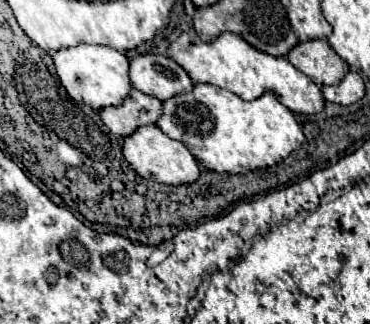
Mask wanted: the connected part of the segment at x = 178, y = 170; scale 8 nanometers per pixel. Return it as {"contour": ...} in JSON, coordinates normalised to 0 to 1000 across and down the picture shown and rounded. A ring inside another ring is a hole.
{"contour":[[[386,386],[376,392],[365,410],[354,410],[338,435],[332,435],[332,478],[343,491],[343,503],[386,546],[403,559],[424,559],[424,565],[451,565],[451,571],[495,571],[495,565],[522,565],[538,546],[538,509],[522,491],[522,478],[511,472],[511,460],[451,423],[424,386]]]}

